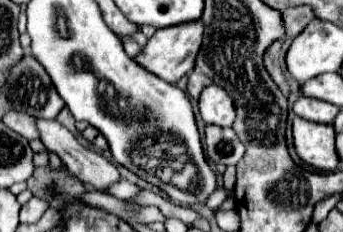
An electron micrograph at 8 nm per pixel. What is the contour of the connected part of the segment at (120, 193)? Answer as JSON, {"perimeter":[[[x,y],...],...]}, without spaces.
{"perimeter":[[[120,179],[120,185],[112,185],[112,189],[108,189],[106,193],[108,195],[114,195],[118,199],[134,199],[138,195],[138,191],[140,191],[138,185],[130,183],[126,179]]]}

